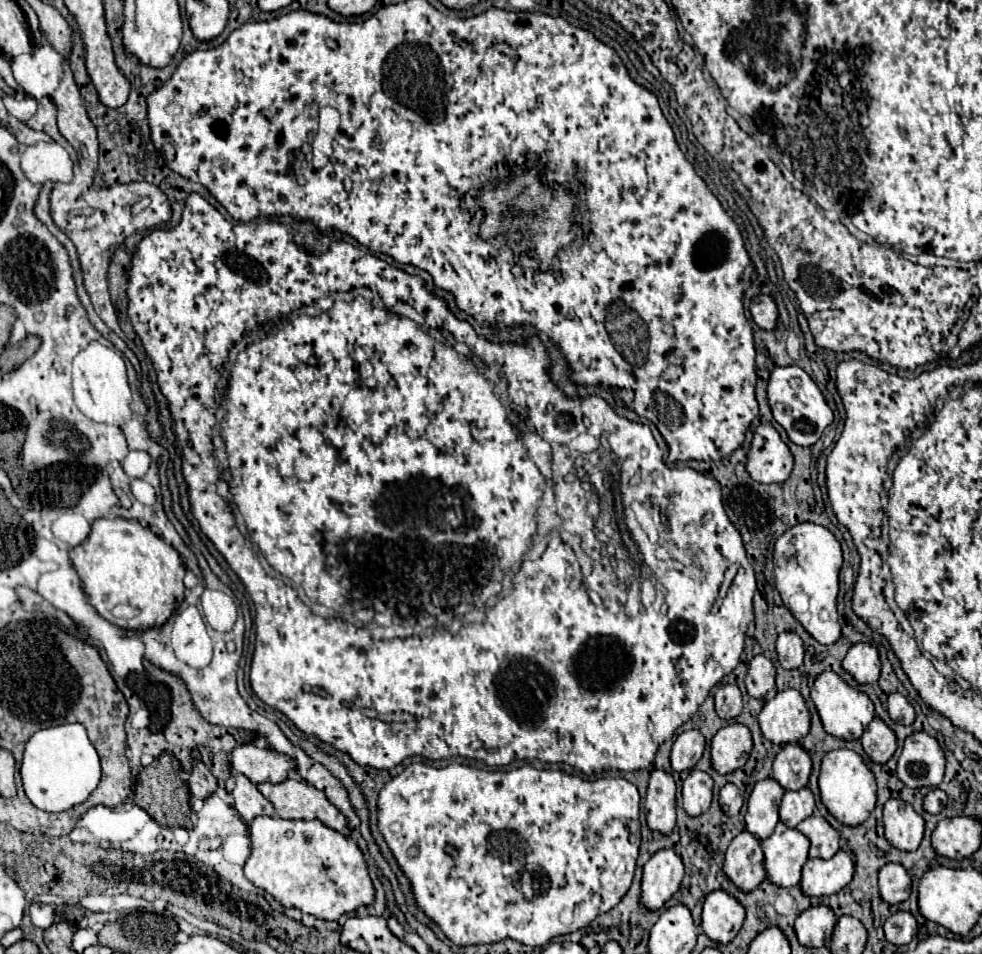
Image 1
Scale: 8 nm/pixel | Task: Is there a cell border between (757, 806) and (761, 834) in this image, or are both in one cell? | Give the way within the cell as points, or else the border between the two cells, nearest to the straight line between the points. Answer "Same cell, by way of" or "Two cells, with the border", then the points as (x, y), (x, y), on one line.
Same cell, by way of (756, 820)

